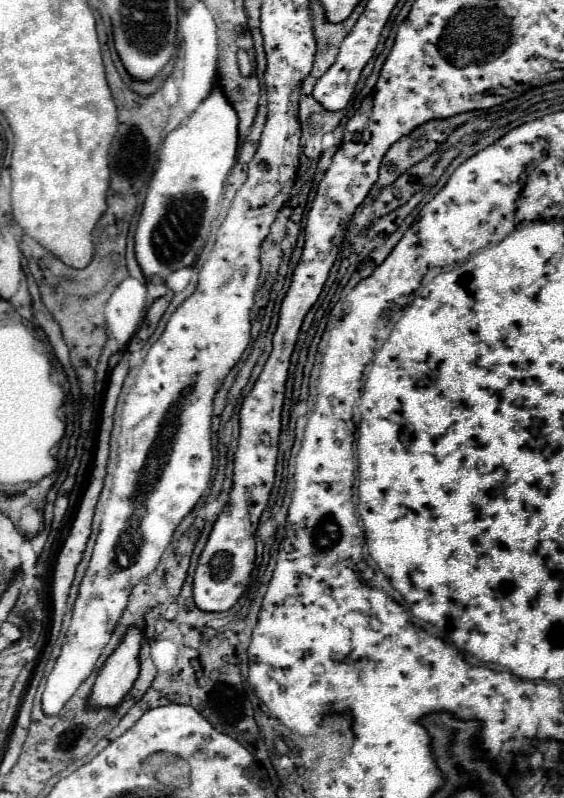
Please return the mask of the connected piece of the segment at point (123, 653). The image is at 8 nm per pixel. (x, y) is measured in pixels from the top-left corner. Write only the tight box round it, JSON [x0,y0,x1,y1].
[91,630,143,706]

